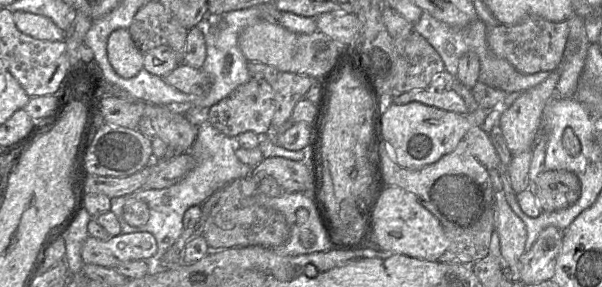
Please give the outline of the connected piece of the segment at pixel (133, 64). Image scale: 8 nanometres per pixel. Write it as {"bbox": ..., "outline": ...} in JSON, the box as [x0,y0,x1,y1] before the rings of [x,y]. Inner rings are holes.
{"bbox":[107,28,144,78],"outline":[[[119,28],[111,32],[107,56],[115,72],[124,78],[132,78],[144,68],[144,53],[132,39],[129,29]]]}

